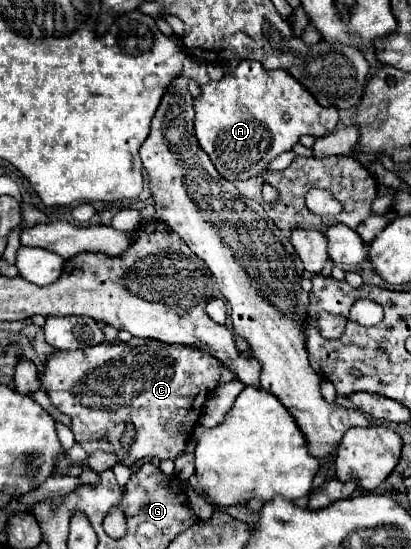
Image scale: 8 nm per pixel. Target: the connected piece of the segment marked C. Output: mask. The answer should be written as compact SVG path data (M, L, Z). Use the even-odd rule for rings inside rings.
M133 338L129 342L113 340L71 352L55 352L49 356L45 372L41 374L41 386L49 394L53 406L71 418L71 430L75 432L77 442L95 440L97 436L105 434L113 444L113 452L125 466L131 466L135 464L135 460L143 458L175 460L175 456L183 452L185 442L189 440L191 430L201 416L201 408L205 404L207 394L217 388L217 384L219 364L211 354L195 346L163 344L159 340L141 338ZM127 422L135 426L135 436L131 446L123 448L123 428L119 428L119 424Z

